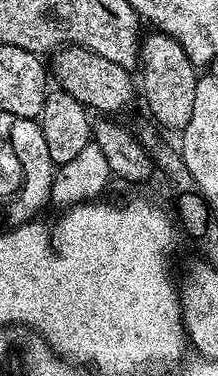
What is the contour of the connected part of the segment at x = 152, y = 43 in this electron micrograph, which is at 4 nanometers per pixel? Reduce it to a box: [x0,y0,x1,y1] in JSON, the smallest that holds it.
[141,30,200,133]

